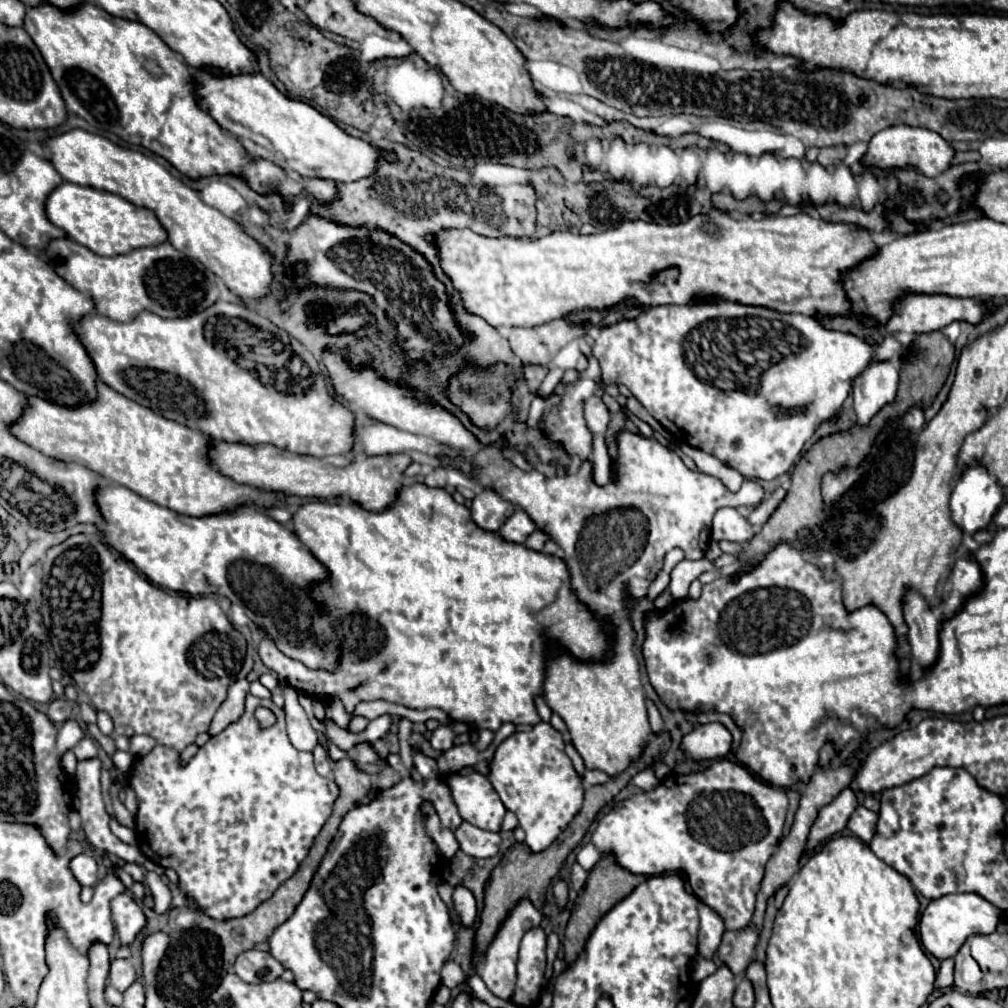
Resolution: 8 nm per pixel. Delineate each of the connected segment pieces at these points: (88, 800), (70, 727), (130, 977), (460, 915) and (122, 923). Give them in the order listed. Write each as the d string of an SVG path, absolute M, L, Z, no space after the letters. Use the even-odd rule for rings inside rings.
M89 758L89 760L83 760L77 764L77 780L79 780L79 798L81 798L81 806L79 806L79 816L81 816L81 822L83 822L83 830L87 834L87 840L97 848L97 850L105 850L109 854L115 854L119 856L121 860L125 862L141 862L143 860L143 854L137 846L129 846L129 844L123 844L111 830L109 830L109 820L111 816L107 814L105 810L105 804L103 804L103 798L101 798L101 762L99 758Z
M65 720L63 726L59 728L59 736L57 736L57 752L59 752L59 756L63 752L71 750L83 736L85 736L85 732L79 726L77 720Z
M115 958L111 962L111 972L109 972L109 982L115 986L119 992L125 992L133 982L135 982L135 968L129 962L129 958Z
M457 886L453 900L455 900L455 910L457 910L457 920L465 926L471 926L475 920L475 898L473 898L473 894L467 888Z
M117 894L111 900L111 918L115 924L115 930L119 932L121 944L131 944L137 936L137 932L145 926L145 916L141 912L141 906L133 900L129 894Z

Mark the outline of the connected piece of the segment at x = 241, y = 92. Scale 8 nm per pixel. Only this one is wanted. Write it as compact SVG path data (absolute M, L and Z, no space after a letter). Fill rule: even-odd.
M193 70L197 80L197 98L215 122L241 138L245 149L254 156L271 156L287 172L297 172L305 178L327 178L337 182L355 182L373 176L379 158L395 162L397 156L389 150L379 150L373 144L349 136L329 116L303 100L293 100L281 94L263 74L215 76L207 70Z

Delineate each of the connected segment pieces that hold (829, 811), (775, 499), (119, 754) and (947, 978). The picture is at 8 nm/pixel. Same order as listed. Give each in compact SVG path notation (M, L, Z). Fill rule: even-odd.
M845 788L843 792L839 792L839 796L823 806L819 810L819 816L815 820L815 824L811 826L809 838L807 838L807 854L813 852L813 848L817 848L821 842L825 842L827 838L831 838L833 834L841 832L847 826L847 820L851 818L851 814L857 808L857 798L855 792L851 792L849 788Z
M777 488L767 500L763 500L761 504L757 504L753 510L751 510L751 524L753 526L763 526L767 520L769 520L769 516L775 512L775 508L777 508L777 504L781 502L785 498L785 490L783 488Z
M117 750L112 756L113 764L116 768L128 773L132 767L135 756L126 751Z
M947 958L941 962L935 988L943 988L943 986L951 986L951 984L953 984L953 960Z

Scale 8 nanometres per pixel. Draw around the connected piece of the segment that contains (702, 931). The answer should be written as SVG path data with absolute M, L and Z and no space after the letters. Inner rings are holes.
M699 904L699 916L701 916L701 924L699 924L699 954L707 960L713 958L717 946L721 944L721 936L725 932L723 920L721 916L711 910L707 904Z

